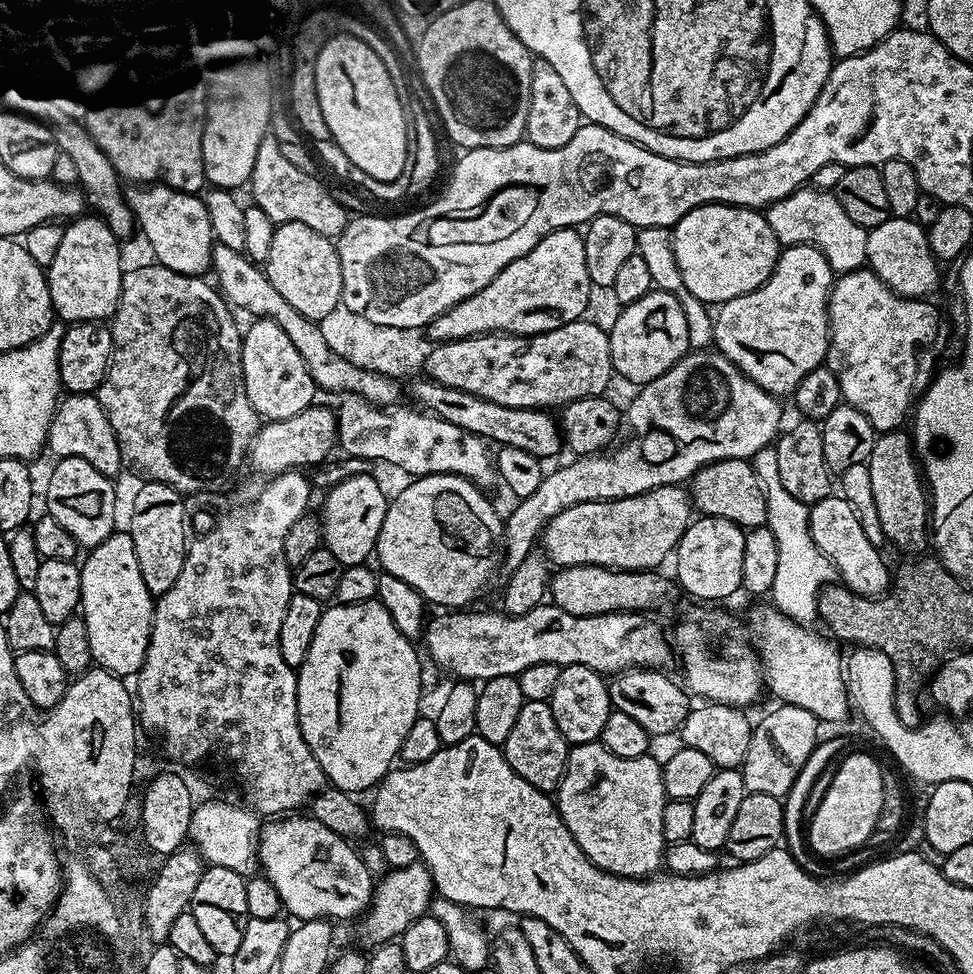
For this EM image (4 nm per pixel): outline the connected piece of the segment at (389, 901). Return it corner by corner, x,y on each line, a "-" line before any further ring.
423,862
385,872
375,885
372,903
358,920
365,942
368,946
375,946
395,941
406,930
406,926
410,926
410,922
429,911
433,897
434,877

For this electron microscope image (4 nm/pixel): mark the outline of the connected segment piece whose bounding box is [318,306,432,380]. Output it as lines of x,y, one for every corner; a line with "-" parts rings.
342,306
318,323
326,344
339,357
346,358
359,368
370,369
392,379
406,380
421,373
432,349
429,337
421,329
378,326

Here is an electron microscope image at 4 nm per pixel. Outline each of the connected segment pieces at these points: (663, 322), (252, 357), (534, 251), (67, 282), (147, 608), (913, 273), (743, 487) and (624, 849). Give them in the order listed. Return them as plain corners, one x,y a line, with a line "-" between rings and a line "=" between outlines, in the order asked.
653,290
638,298
638,302
623,305
619,311
608,332
612,366
617,377
625,376
635,386
646,385
666,374
670,366
690,351
686,314
682,314
682,306
674,294
=
263,318
251,322
253,324
243,333
240,346
246,398
250,398
250,406
254,406
256,413
265,421
294,418
294,414
302,414
302,410
311,408
317,399
314,378
282,326
=
559,228
542,237
525,256
510,262
478,294
434,318
426,332
436,342
489,334
537,336
581,319
592,295
583,235
576,228
=
75,219
63,229
62,246
58,246
58,254
46,270
46,291
52,299
53,313
72,326
108,322
115,317
126,271
125,265
120,265
121,241
103,220
84,219
=
117,530
106,542
91,549
85,556
88,557
80,564
80,608
86,622
86,634
90,634
92,659
105,672
113,672
121,678
135,677
144,665
146,650
150,646
154,598
150,590
146,590
146,582
142,582
142,570
138,570
138,554
134,554
134,542
127,531
=
890,218
877,228
871,229
868,234
867,267
876,272
878,278
882,278
882,282
886,282
886,286
890,286
890,290
894,290
899,296
928,298
931,297
931,292
935,290
936,283
940,280
941,265
932,252
925,225
915,224
914,221
915,219
912,218
=
719,460
700,468
690,481
690,495
697,513
733,520
739,528
763,528
768,523
764,488
748,460
=
599,742
595,744
574,744
569,747
564,777
560,780
560,787
554,793
556,807
560,809
560,816
566,822
574,842
578,842
578,846
586,854
586,858
590,858
590,862
594,862
603,872
612,872
615,876
647,878
661,871
666,847
666,841
662,834
662,810
666,803
666,797
662,786
662,764
659,759
656,761
654,756
649,754
638,758
618,758
618,754
610,754
610,750
606,750
603,744

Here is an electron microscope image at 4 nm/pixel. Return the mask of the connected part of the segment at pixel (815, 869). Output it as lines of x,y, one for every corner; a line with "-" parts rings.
836,736
833,740
821,739
817,743
816,749
806,758
806,766
798,774
794,786
788,791
784,806
784,838
783,843
788,849
788,853
802,866
811,876
827,877
829,861
824,858
817,858
808,844
808,829
806,822
811,820
812,815
818,810
830,782
834,782
834,774
838,766
850,754
848,740
844,736

